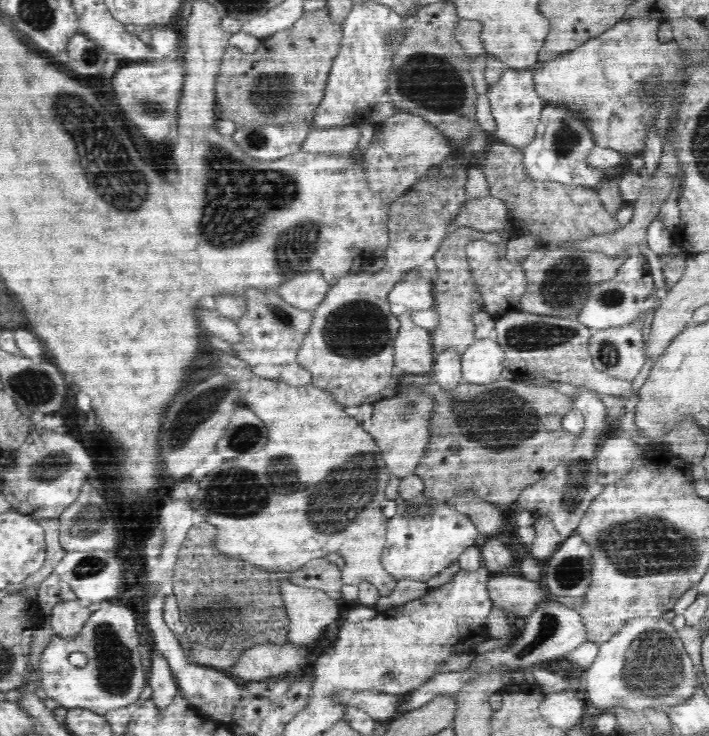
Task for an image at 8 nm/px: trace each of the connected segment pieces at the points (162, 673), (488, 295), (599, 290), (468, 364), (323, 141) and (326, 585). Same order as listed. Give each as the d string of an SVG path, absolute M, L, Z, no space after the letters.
M154 649L149 652L149 656L151 657L150 677L146 683L152 689L151 698L154 699L154 703L158 705L158 709L163 709L179 693L179 688L166 657Z
M472 241L465 251L472 269L472 277L475 278L474 283L477 284L479 294L484 300L483 310L496 320L506 313L519 310L518 305L528 286L521 263L512 264L506 256L499 254L495 244L486 241Z
M635 249L632 254L628 255L628 258L626 258L623 265L617 270L617 275L613 279L600 281L598 286L594 286L594 288L588 292L584 308L580 310L580 314L578 314L576 320L584 324L588 329L596 329L597 331L614 328L614 326L626 326L626 324L632 324L632 322L636 322L636 320L643 320L644 322L646 312L650 309L654 309L655 313L656 309L660 308L660 304L662 304L663 295L661 292L656 291L653 286L648 259L646 259L639 250Z
M496 338L475 340L461 356L461 373L464 382L487 385L500 378L504 370L505 355Z
M358 125L332 128L315 126L306 135L301 151L325 155L352 153L360 140L360 132Z
M314 558L304 564L300 570L292 571L290 582L306 586L306 588L320 588L330 598L342 602L340 568L326 558Z

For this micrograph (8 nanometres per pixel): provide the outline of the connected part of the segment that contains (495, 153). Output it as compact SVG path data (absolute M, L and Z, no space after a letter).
M495 141L477 157L477 164L486 175L490 195L506 203L508 222L514 236L526 235L539 245L581 241L590 235L608 234L622 226L606 211L595 189L554 181L531 180L523 165L522 149Z

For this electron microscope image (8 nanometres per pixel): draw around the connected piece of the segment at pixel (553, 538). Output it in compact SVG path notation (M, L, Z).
M538 517L533 527L536 531L536 538L532 546L529 546L529 555L539 560L541 566L545 566L563 538L548 517Z

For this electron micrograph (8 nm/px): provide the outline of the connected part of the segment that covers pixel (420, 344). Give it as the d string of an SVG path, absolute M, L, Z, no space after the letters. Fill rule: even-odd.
M411 312L397 317L400 327L394 342L394 361L405 373L415 375L432 373L436 353L431 332L412 321Z

